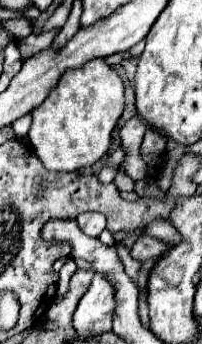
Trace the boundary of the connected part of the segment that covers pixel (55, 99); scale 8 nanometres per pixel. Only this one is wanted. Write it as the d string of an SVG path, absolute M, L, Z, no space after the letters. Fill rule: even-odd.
M93 59L79 69L67 69L59 79L57 87L47 95L47 99L39 107L35 107L35 111L31 111L33 123L29 129L29 141L33 145L35 155L49 171L59 173L79 171L83 167L95 165L107 155L107 149L111 147L111 133L123 111L125 111L125 89L119 73L113 67L109 67L103 59Z

